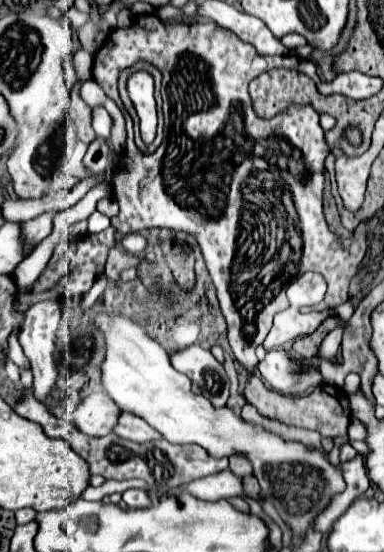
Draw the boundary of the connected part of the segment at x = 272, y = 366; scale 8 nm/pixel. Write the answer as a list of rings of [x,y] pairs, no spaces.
[[[267,351],[265,359],[259,361],[257,369],[261,373],[261,379],[279,393],[305,393],[307,389],[317,387],[323,377],[317,371],[299,373],[295,361],[291,359],[293,353],[289,351]]]

